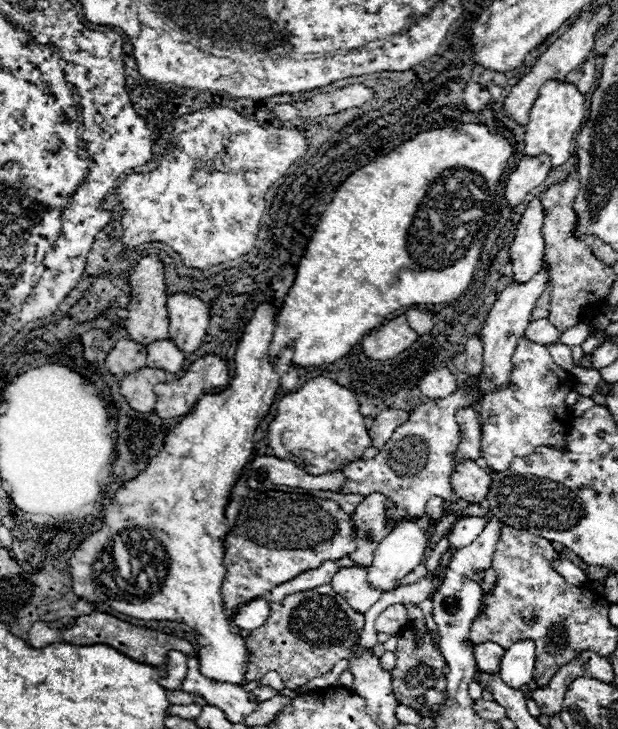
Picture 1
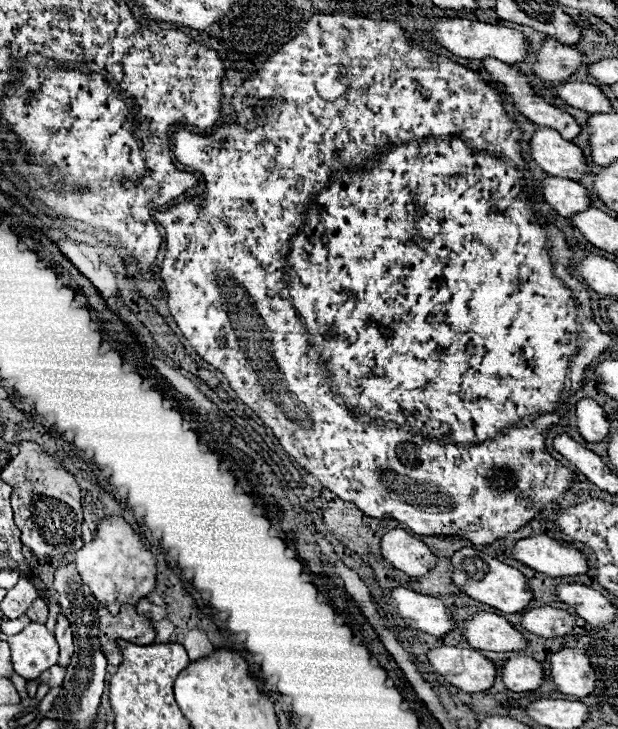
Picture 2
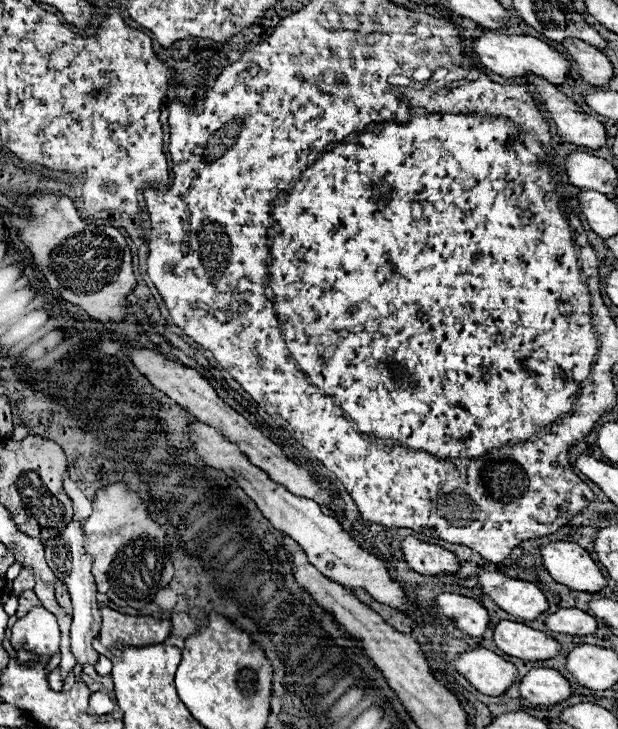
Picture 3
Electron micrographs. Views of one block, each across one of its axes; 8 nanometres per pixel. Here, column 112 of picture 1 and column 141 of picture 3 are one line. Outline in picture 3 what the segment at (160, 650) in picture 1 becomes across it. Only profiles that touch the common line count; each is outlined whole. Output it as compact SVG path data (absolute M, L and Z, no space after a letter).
M108 606L102 612L100 640L104 646L148 646L162 644L170 636L172 620L158 620L152 616L128 616L114 612Z

